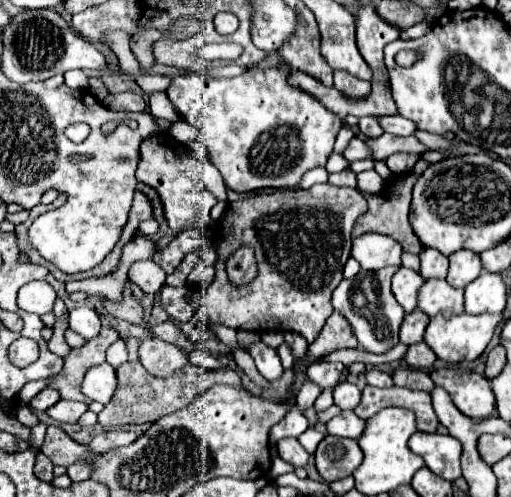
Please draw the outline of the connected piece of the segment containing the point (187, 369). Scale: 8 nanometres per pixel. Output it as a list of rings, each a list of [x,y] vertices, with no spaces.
[[[125,361],[115,369],[117,373],[117,389],[111,397],[111,401],[105,405],[105,409],[99,413],[97,423],[105,429],[115,429],[121,425],[131,425],[131,423],[155,423],[161,419],[165,413],[173,413],[177,409],[187,407],[199,393],[207,391],[209,387],[217,383],[225,385],[239,385],[239,377],[233,369],[223,367],[215,371],[205,371],[197,365],[185,365],[183,371],[177,371],[173,377],[155,377],[151,375],[139,361],[131,363]]]

